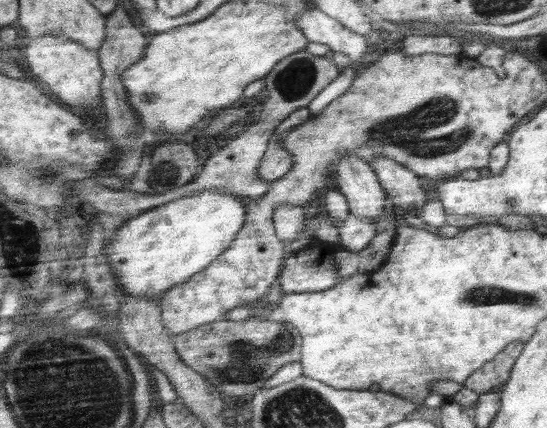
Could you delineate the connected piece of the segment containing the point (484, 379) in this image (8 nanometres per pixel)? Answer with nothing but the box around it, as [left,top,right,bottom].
[462,341,524,394]

